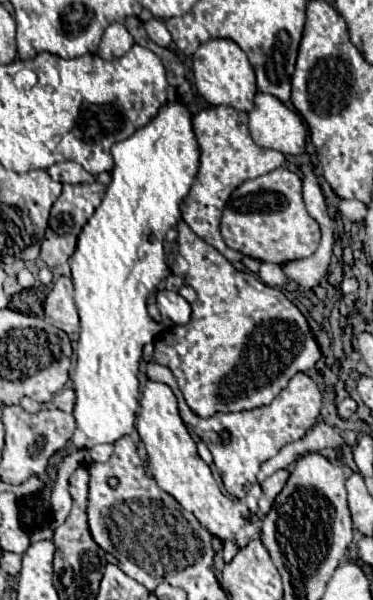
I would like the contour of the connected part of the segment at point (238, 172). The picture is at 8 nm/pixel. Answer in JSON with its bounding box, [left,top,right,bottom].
[181,106,285,262]

